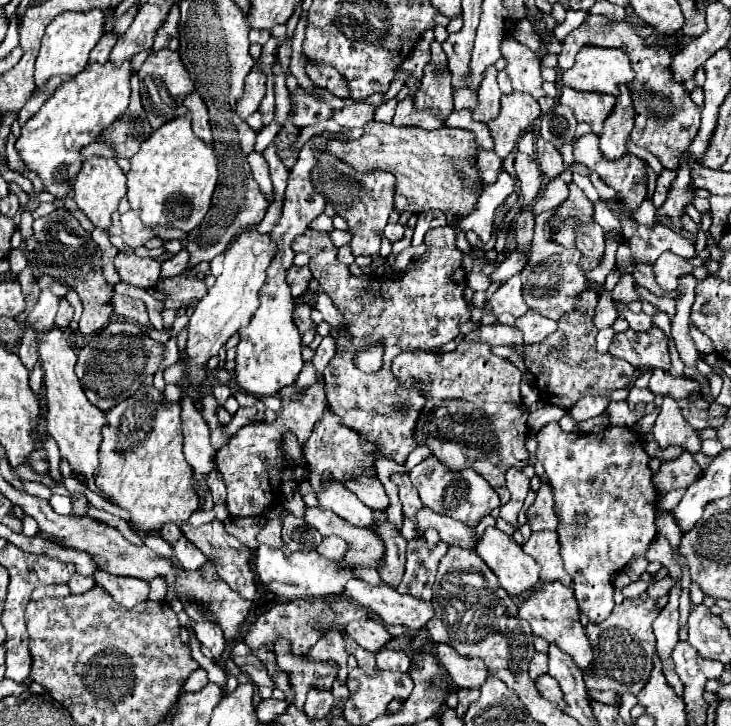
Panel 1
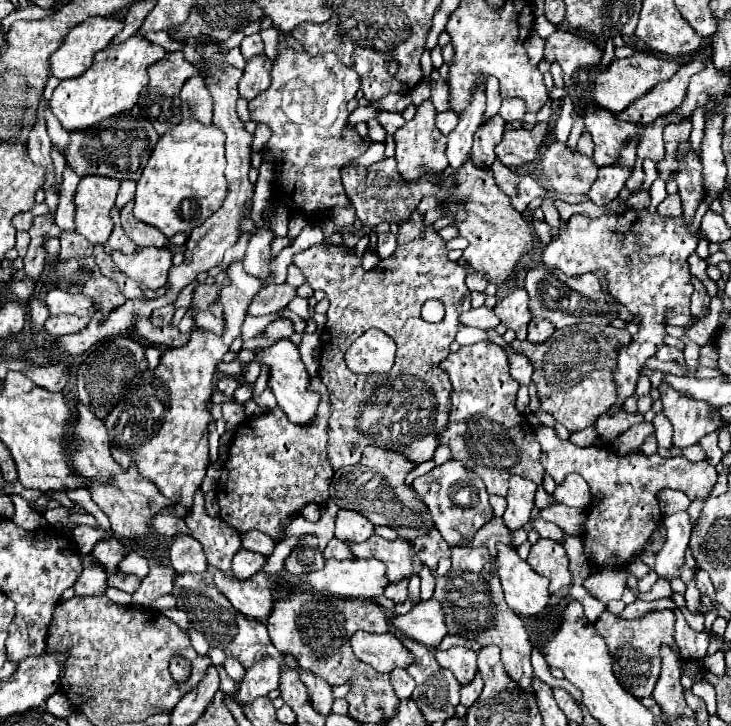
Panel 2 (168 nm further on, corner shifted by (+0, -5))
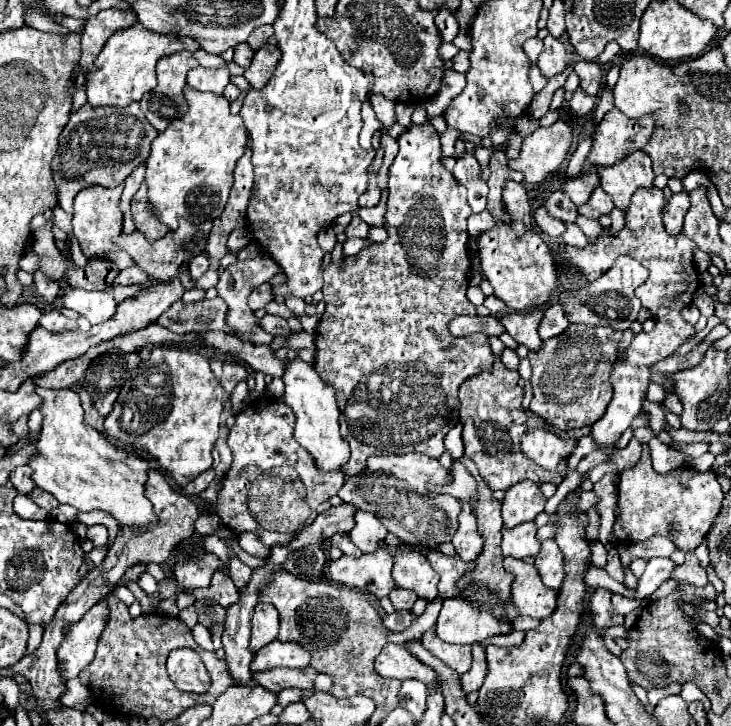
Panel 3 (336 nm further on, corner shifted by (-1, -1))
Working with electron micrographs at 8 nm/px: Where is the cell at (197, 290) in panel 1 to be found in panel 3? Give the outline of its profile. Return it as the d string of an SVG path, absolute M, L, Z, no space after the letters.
M258 255L250 261L238 261L236 265L226 267L224 271L220 271L220 281L216 285L218 295L228 303L228 313L226 313L226 321L228 325L238 333L238 337L242 337L242 341L250 341L256 345L268 345L274 341L272 333L266 333L260 327L260 321L256 319L254 311L248 307L248 295L262 283L266 283L270 277L274 277L278 273L276 269L276 261L272 261L268 255Z

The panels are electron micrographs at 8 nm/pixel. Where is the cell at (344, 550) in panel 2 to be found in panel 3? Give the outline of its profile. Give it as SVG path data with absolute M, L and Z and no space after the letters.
M336 533L332 539L332 545L334 547L338 547L338 549L342 549L344 551L344 555L352 555L352 557L360 557L362 553L360 553L360 549L348 539L348 535L344 535L344 533Z

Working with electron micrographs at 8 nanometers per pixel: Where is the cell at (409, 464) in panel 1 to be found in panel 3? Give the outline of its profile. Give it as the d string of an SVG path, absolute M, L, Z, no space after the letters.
M456 423L448 435L444 437L444 445L446 445L446 451L454 457L454 459L460 459L464 455L464 443L462 443L462 423Z

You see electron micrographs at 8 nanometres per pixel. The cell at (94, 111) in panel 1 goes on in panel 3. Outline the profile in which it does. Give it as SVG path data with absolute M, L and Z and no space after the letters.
M136 23L128 29L116 31L104 45L102 53L96 57L96 71L88 75L86 91L88 103L92 107L114 105L114 107L128 107L134 101L140 101L144 93L156 87L156 61L160 57L178 53L188 49L190 53L198 51L200 45L190 37L180 37L176 33L154 33L148 31L144 25Z

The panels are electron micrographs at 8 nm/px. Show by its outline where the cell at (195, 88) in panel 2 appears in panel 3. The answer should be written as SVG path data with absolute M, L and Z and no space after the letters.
M196 67L188 73L188 85L198 91L212 91L220 95L228 85L228 81L230 81L228 67L218 67L218 69Z

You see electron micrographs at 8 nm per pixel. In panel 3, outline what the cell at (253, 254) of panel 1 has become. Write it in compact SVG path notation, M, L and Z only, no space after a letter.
M154 347L150 359L140 363L124 381L104 427L108 429L110 441L144 447L158 467L182 487L212 467L222 395L224 391L204 355Z

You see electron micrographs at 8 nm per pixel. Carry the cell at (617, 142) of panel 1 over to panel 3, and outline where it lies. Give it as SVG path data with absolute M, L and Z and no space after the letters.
M598 187L592 193L590 201L578 209L578 213L584 215L584 217L588 217L588 219L600 219L602 215L608 215L612 209L614 209L612 199L608 199L608 195Z

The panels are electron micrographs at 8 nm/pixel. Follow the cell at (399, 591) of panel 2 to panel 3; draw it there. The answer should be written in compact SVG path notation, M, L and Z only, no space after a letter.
M394 589L392 595L388 595L388 597L396 611L402 611L402 609L412 611L412 605L416 603L416 595L412 591L404 591L404 589Z

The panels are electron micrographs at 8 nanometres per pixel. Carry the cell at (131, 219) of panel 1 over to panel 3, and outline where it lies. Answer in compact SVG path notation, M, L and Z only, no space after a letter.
M142 183L138 193L132 199L132 219L140 233L144 233L148 239L156 241L156 239L164 237L164 233L168 233L168 227L164 227L164 223L160 223L160 219L156 219L156 215L152 215L152 211L148 211L146 193L148 193L148 187L144 187L144 183Z

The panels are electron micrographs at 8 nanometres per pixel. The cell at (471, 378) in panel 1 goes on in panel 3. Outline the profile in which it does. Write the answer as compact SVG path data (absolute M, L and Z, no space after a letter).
M496 357L492 373L480 373L472 379L466 379L460 387L460 421L464 423L464 447L466 455L478 465L480 475L490 483L490 489L510 489L512 485L530 479L534 483L550 481L560 485L566 477L568 465L562 463L556 471L544 471L540 465L532 463L520 451L520 437L526 431L526 413L520 407L522 403L522 389L518 387L518 371L508 371L504 363Z

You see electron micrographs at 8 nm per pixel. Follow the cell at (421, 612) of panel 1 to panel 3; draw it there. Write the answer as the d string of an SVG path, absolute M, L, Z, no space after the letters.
M446 599L436 621L438 637L446 643L482 643L494 635L508 635L512 627L490 611L476 607L466 599Z

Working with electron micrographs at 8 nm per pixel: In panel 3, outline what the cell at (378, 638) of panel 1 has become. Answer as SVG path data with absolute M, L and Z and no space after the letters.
M386 643L382 647L380 655L376 657L376 671L382 677L392 677L392 679L398 679L398 681L418 679L430 691L434 691L436 683L438 683L438 675L436 675L434 669L420 663L402 645L394 645L394 643Z

